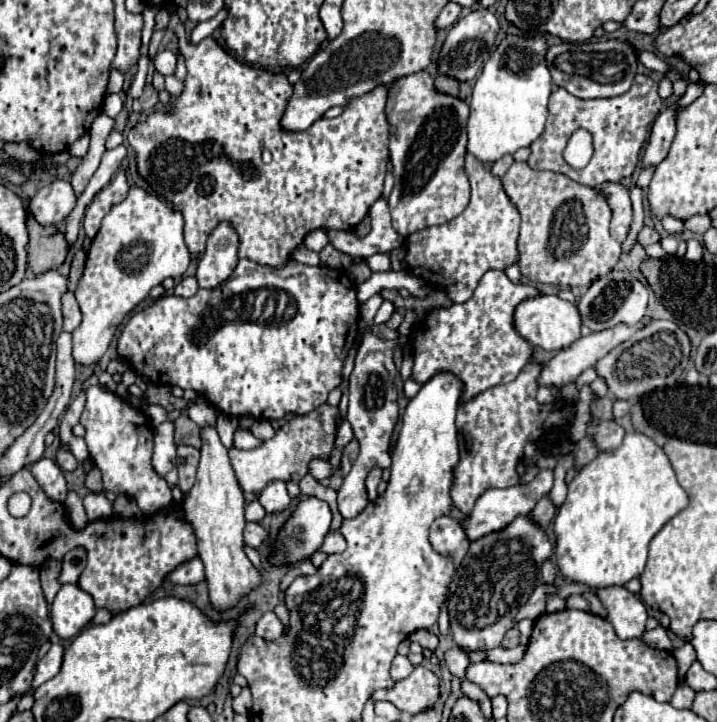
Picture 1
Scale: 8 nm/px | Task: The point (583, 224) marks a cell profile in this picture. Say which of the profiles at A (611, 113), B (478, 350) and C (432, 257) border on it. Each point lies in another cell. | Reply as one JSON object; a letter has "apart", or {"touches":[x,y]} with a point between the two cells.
{"A":{"touches":[559,173]},"B":{"touches":[528,282]},"C":{"touches":[519,215]}}

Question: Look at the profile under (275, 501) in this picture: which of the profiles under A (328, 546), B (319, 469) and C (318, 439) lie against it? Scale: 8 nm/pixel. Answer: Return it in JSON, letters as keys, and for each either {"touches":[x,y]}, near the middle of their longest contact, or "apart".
{"A":"apart","B":"apart","C":{"touches":[272,481]}}

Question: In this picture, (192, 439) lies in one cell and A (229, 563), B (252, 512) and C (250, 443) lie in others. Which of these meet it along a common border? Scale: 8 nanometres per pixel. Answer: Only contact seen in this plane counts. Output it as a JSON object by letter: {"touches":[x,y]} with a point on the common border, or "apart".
{"A":{"touches":[200,439]},"B":"apart","C":"apart"}

